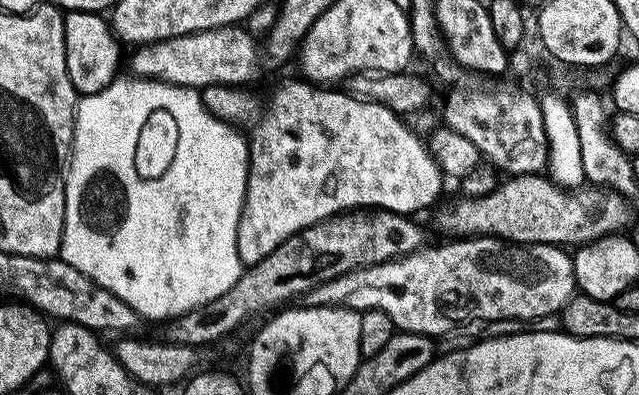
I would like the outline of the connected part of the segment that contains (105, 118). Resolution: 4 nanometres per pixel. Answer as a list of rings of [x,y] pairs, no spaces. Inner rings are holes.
[[[122,78],[116,79],[107,88],[102,88],[100,92],[94,92],[91,96],[83,96],[78,101],[75,109],[75,134],[73,137],[73,143],[69,153],[69,176],[72,181],[80,180],[81,183],[87,184],[83,188],[83,220],[91,227],[91,236],[87,236],[84,240],[79,240],[75,244],[75,248],[70,246],[64,247],[61,252],[62,259],[66,260],[67,263],[76,265],[84,270],[90,270],[89,275],[95,283],[100,284],[105,290],[109,290],[117,298],[121,298],[121,302],[125,302],[129,307],[134,310],[140,318],[146,318],[147,316],[151,320],[160,320],[160,322],[166,322],[172,319],[173,314],[182,314],[184,312],[191,312],[196,306],[199,305],[199,262],[223,262],[223,268],[209,268],[209,278],[217,290],[218,296],[221,295],[221,290],[229,290],[237,281],[239,277],[243,275],[245,271],[245,265],[242,258],[239,256],[237,250],[237,230],[239,229],[239,219],[243,217],[243,203],[247,200],[247,177],[249,175],[249,143],[242,136],[238,127],[232,126],[228,121],[219,119],[210,108],[207,107],[204,97],[200,95],[194,88],[182,88],[176,84],[167,84],[164,80],[148,80],[146,78]],[[185,222],[223,222],[223,224],[191,224],[191,228],[221,228],[223,230],[223,256],[189,256],[185,254],[185,248],[177,248],[177,246],[185,246]]]

